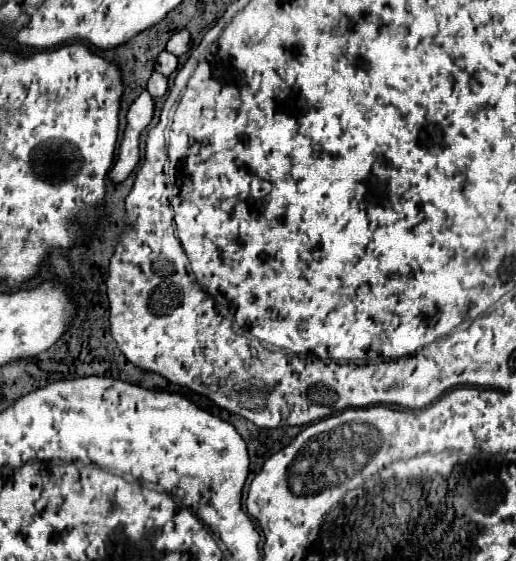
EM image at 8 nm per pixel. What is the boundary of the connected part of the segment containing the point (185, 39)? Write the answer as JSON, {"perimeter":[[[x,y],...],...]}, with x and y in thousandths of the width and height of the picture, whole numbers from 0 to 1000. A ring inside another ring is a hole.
{"perimeter":[[[362,52],[343,55],[328,73],[324,73],[324,91],[351,102],[355,94],[362,94],[370,87],[370,62]]]}

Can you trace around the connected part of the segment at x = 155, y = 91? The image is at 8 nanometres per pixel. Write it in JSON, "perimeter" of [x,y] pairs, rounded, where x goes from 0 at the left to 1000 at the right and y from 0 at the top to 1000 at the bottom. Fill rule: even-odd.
{"perimeter":[[[297,130],[289,148],[285,148],[285,162],[297,169],[297,173],[316,173],[324,166],[324,137],[316,137],[312,130]]]}

